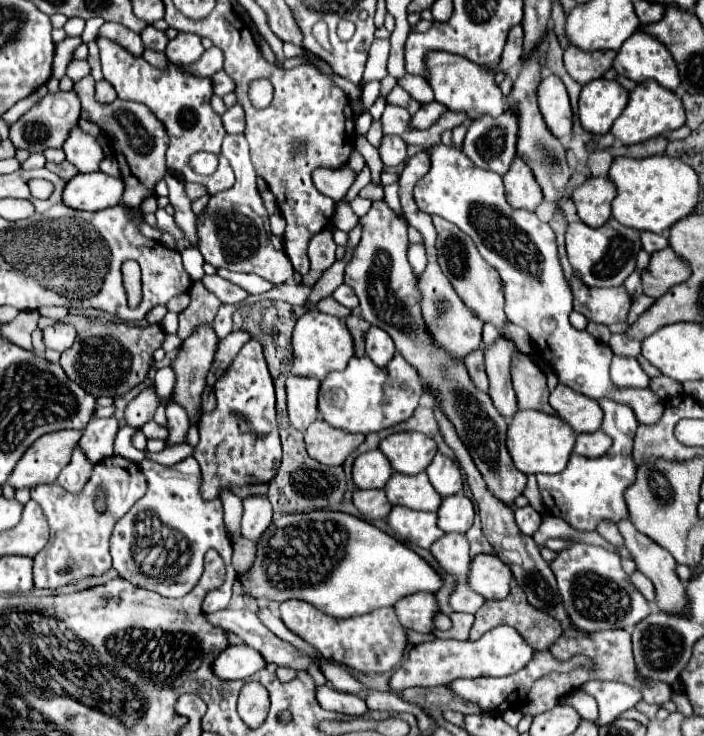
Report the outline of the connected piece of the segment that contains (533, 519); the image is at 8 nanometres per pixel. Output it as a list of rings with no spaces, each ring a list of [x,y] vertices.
[[[532,506],[516,508],[514,514],[516,514],[516,524],[518,524],[518,528],[520,528],[524,534],[528,534],[528,536],[532,536],[532,534],[540,528],[540,524],[542,524],[542,516],[540,516]]]

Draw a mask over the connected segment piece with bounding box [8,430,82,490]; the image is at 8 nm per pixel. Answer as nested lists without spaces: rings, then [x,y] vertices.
[[[62,430],[38,438],[36,446],[32,446],[32,450],[20,458],[20,466],[16,466],[16,470],[10,474],[8,484],[16,490],[38,484],[54,484],[62,468],[68,464],[80,434],[80,430]]]

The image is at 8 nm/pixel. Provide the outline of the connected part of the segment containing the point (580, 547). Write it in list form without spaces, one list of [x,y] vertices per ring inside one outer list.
[[[572,542],[566,550],[560,550],[550,562],[550,568],[558,582],[558,592],[568,618],[574,628],[582,632],[598,632],[610,628],[632,628],[650,614],[646,598],[634,588],[630,576],[620,566],[620,556],[608,552],[602,546],[590,546],[584,542]]]

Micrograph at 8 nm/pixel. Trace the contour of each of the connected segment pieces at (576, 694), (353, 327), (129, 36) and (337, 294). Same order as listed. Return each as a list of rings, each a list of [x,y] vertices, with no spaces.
[[[574,690],[572,696],[564,696],[564,698],[560,700],[560,704],[572,706],[572,708],[574,708],[582,718],[586,718],[586,720],[594,720],[596,714],[598,714],[596,700],[594,700],[592,696],[588,696],[588,694],[580,692],[580,690]]]
[[[350,314],[346,318],[346,326],[354,338],[354,354],[364,356],[364,336],[366,336],[370,324],[360,314]]]
[[[106,22],[102,28],[100,28],[100,34],[98,38],[108,38],[120,46],[124,46],[128,52],[132,52],[134,56],[142,56],[144,52],[144,46],[142,46],[142,40],[140,40],[140,34],[124,28],[124,26],[118,26],[118,24],[112,24],[112,22]]]
[[[342,284],[342,286],[338,286],[336,290],[334,290],[334,294],[332,294],[342,306],[346,306],[346,308],[358,308],[358,298],[356,298],[356,292],[350,288],[350,286],[346,286],[346,284]]]

